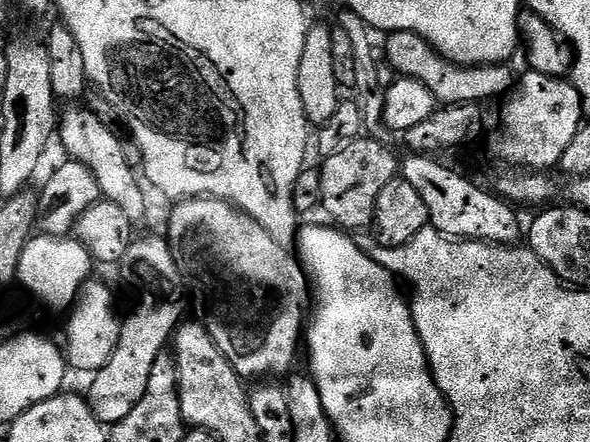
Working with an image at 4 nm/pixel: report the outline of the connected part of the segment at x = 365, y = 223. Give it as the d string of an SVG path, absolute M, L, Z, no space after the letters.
M362 136L339 153L324 157L320 165L323 178L322 211L331 216L336 225L345 230L367 228L372 225L374 206L379 193L389 182L398 177L398 156L386 144Z

